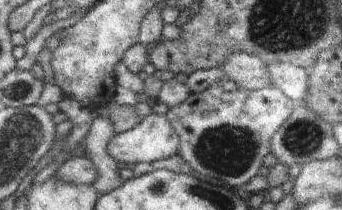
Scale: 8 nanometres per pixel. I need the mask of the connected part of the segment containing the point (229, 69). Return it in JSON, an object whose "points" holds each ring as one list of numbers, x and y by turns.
{"points":[[234,51,219,66,224,77,243,89,255,91,271,86,267,66,256,55]]}

